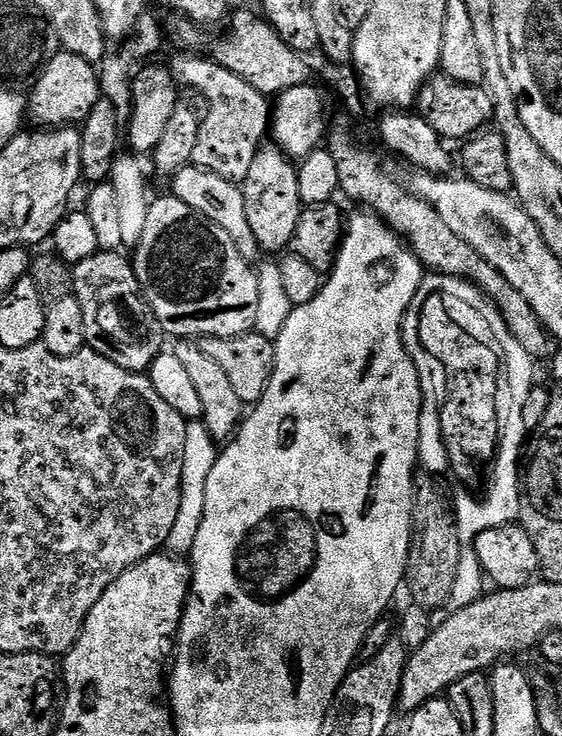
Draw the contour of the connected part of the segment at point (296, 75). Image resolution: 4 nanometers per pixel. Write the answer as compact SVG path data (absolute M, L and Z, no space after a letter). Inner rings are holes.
M237 11L231 17L227 25L228 33L212 44L211 59L226 70L238 74L242 82L250 82L254 90L269 98L279 97L280 93L294 86L309 83L313 78L311 66L304 61L307 59L301 53L290 50L290 46L286 46L286 42L278 38L278 34L268 25L267 20L261 18L255 11L254 13L246 11Z

